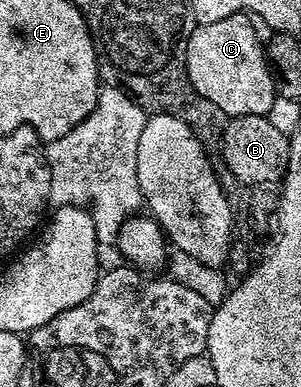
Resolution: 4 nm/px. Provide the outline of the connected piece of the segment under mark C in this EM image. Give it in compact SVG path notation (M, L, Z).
M232 17L225 20L213 21L212 23L204 22L201 27L197 28L195 32L187 39L187 71L185 67L185 78L188 83L191 84L191 88L194 89L197 94L204 99L207 103L210 103L215 108L216 112L222 113L224 116L234 117L237 115L267 115L270 112L271 102L276 102L277 96L275 94L274 83L271 80L271 68L268 67L267 55L263 47L259 44L259 39L255 36L255 31L246 23L246 18Z

